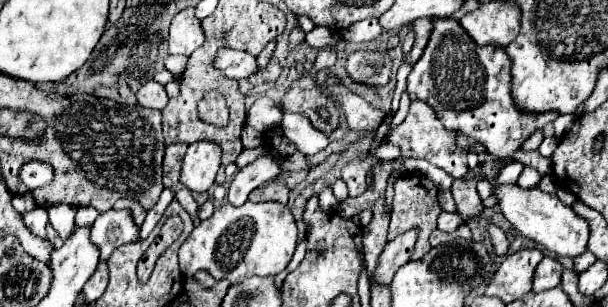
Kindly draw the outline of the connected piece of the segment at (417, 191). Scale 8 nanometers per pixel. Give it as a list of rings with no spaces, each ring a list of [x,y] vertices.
[[[408,173],[404,177],[400,177],[396,183],[394,183],[394,209],[392,209],[392,219],[390,219],[390,231],[388,231],[388,239],[394,239],[396,235],[408,231],[410,227],[418,227],[420,229],[420,235],[418,235],[418,241],[416,241],[416,247],[414,247],[414,255],[412,259],[422,259],[424,253],[428,253],[430,249],[430,233],[432,229],[436,227],[436,219],[440,215],[440,205],[438,205],[438,189],[436,185],[428,179],[428,177],[422,177],[422,175],[416,175],[416,173]]]

